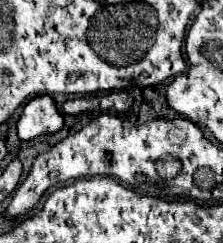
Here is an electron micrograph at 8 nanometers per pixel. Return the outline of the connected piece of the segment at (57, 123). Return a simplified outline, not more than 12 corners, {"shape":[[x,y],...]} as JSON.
{"shape":[[36,96],[16,124],[20,140],[58,132],[64,120],[50,96]]}

